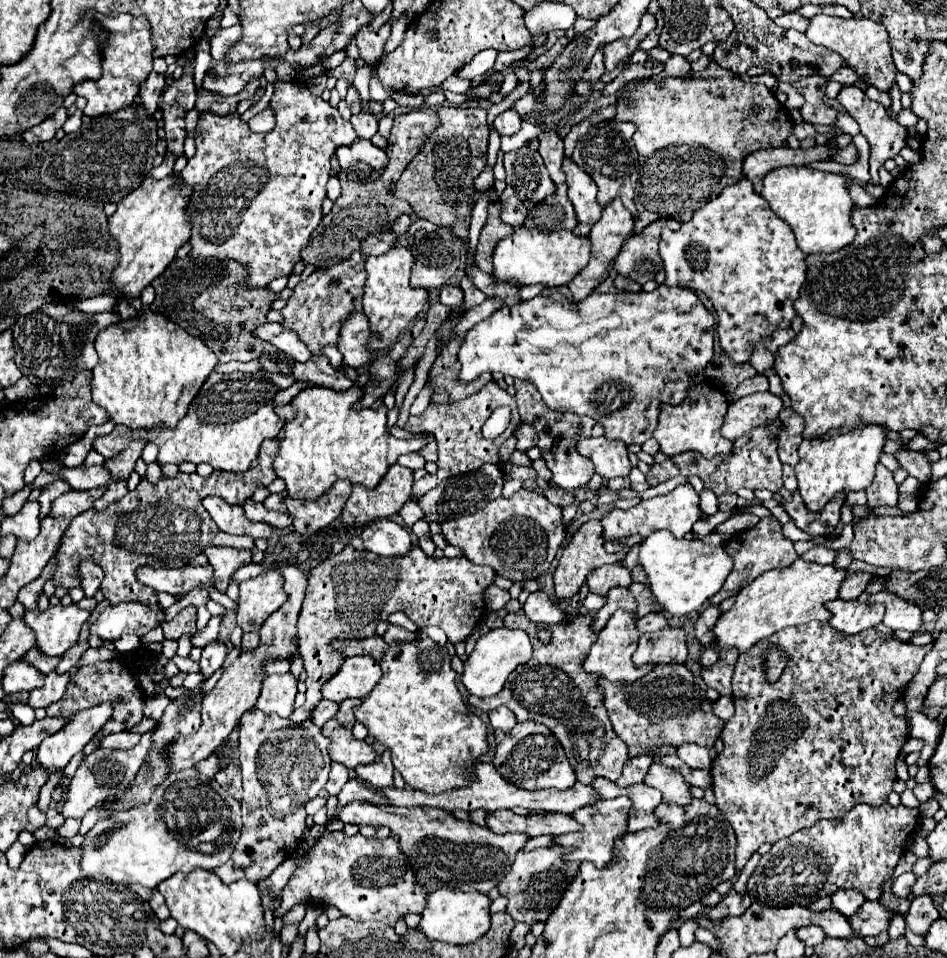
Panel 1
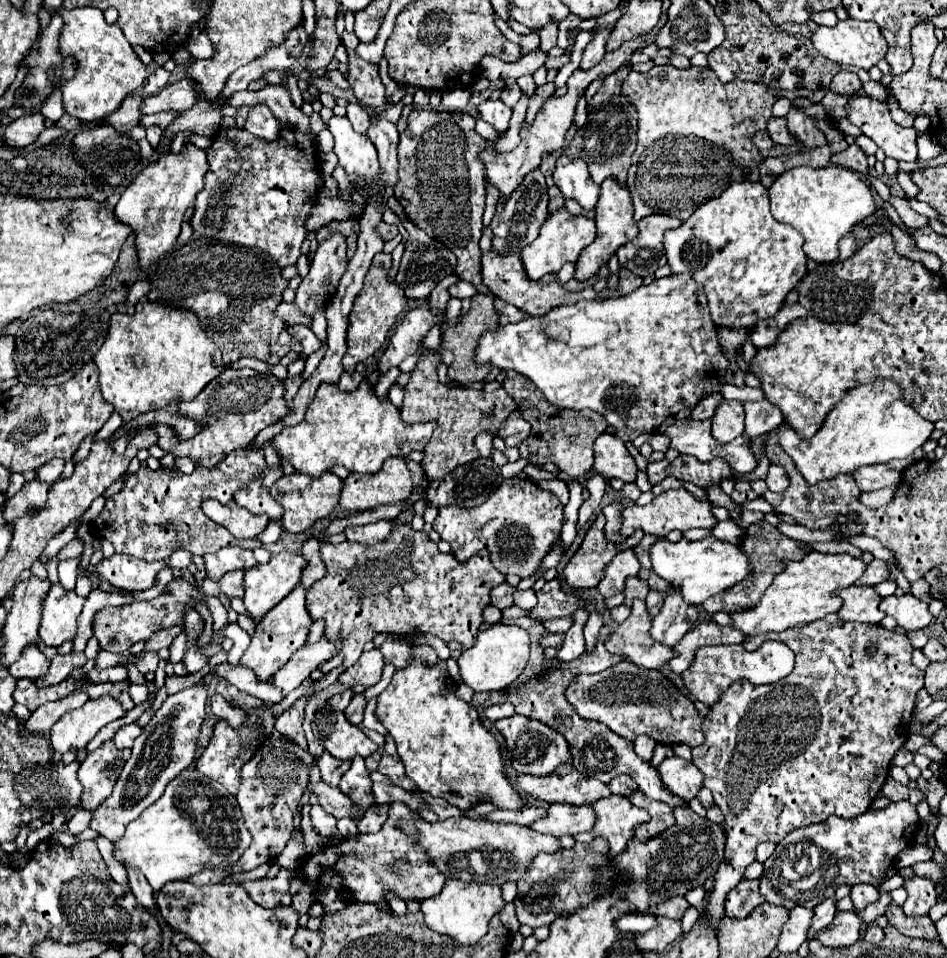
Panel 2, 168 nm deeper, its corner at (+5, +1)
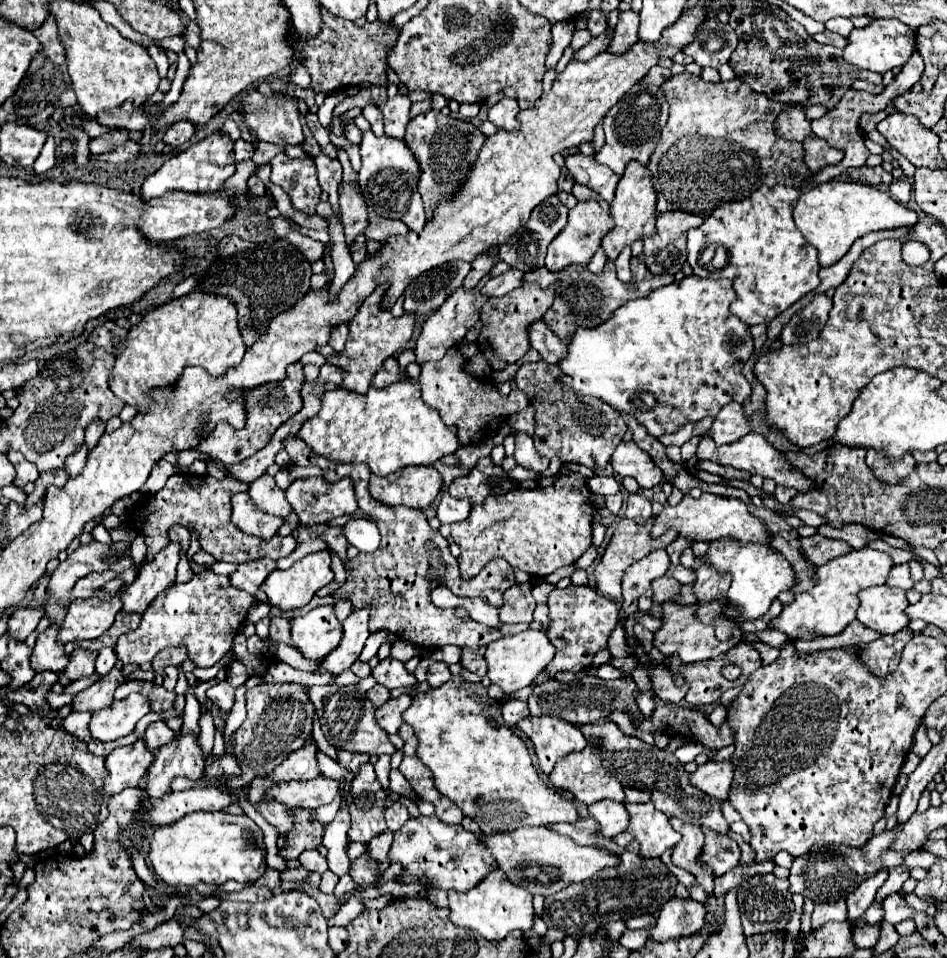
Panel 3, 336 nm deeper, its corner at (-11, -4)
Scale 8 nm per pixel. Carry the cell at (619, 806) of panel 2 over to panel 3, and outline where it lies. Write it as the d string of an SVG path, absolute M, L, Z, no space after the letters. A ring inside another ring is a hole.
M626 804L630 814L630 834L622 832L612 840L626 847L632 838L640 842L640 854L644 858L658 858L664 850L680 842L680 834L670 826L668 816L654 810L654 804Z

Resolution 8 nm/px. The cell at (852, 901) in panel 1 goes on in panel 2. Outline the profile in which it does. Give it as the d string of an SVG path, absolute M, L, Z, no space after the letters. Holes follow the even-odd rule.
M852 885L850 889L850 899L856 911L862 911L868 903L874 903L876 895L878 895L878 889L872 885Z

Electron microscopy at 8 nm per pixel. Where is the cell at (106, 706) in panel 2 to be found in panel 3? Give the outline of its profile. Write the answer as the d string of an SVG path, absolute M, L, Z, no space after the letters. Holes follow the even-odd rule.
M130 694L124 700L114 700L108 708L96 710L90 720L90 734L96 740L110 742L128 736L136 722L150 712L150 700L142 694Z

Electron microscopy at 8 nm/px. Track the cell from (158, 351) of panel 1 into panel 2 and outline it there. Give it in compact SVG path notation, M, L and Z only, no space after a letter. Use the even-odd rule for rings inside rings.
M146 301L142 305L142 311L134 315L114 313L110 317L110 329L104 347L100 347L98 353L94 355L94 363L100 373L98 383L100 383L102 399L114 405L116 413L122 417L124 423L136 419L146 411L162 409L176 399L192 401L214 377L218 377L226 369L220 349L214 343L210 343L210 339L204 335L204 331L196 323L196 317L190 311L170 309L150 301Z

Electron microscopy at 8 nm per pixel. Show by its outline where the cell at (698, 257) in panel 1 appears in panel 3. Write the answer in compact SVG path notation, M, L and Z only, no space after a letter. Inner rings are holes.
M776 186L776 188L758 188L750 198L744 198L740 202L724 204L716 212L712 212L710 218L700 228L688 230L688 264L692 266L696 276L708 278L708 272L718 272L718 278L728 278L734 284L736 300L730 304L732 312L744 320L746 324L768 324L774 320L780 312L790 308L794 302L804 298L808 292L812 292L818 284L818 256L816 250L804 240L800 230L794 226L792 210L800 198L800 188L788 188L788 186ZM718 250L726 250L726 264L722 268L716 268L712 264Z

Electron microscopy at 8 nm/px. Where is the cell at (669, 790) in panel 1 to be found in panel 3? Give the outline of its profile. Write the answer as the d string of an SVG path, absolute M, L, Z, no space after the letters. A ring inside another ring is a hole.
M730 756L720 762L706 762L704 766L698 766L698 770L690 774L690 780L702 792L726 800L732 784L732 776L734 776L734 762Z

